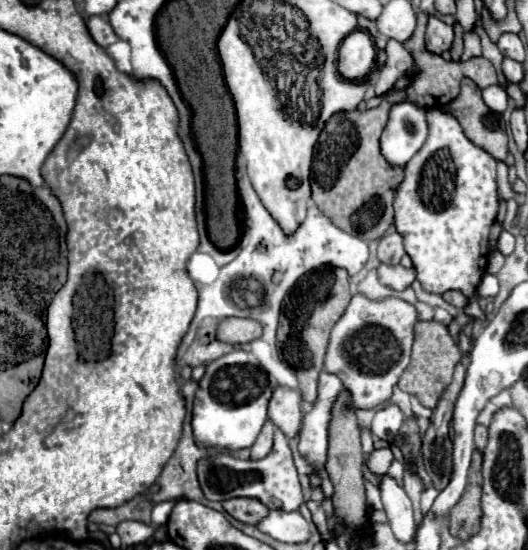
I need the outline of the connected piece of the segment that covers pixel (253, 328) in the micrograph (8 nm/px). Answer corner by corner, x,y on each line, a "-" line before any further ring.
224,318
216,328
216,338
226,344
246,344
260,338
262,326
250,318

